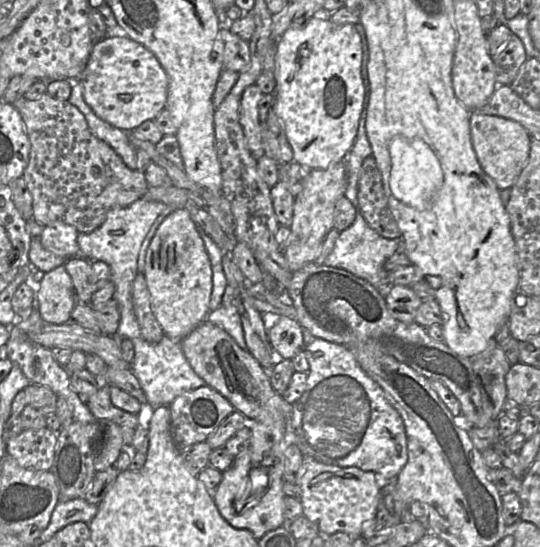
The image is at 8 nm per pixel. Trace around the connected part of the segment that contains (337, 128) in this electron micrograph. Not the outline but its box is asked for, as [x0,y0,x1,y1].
[274,17,365,169]

